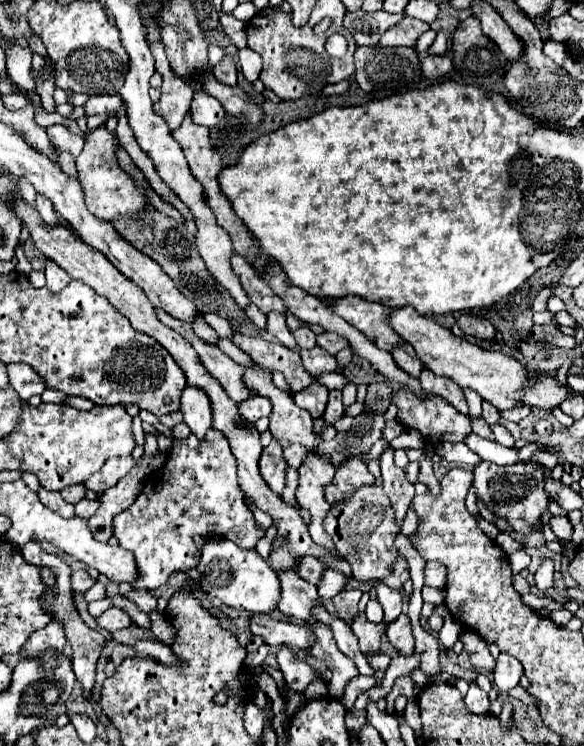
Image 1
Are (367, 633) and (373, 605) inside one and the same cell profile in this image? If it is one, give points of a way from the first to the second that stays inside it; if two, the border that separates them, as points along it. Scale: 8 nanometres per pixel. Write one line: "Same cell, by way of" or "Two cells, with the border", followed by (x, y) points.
Two cells, with the border (365, 613), (366, 617), (368, 618), (368, 621), (377, 624), (383, 622)

